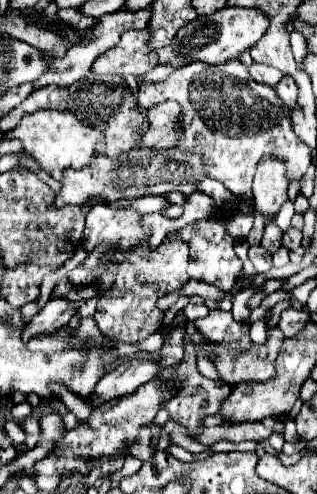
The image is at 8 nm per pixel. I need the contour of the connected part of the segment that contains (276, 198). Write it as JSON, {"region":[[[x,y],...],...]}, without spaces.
{"region":[[[263,159],[253,179],[253,201],[257,213],[254,215],[253,227],[246,237],[250,246],[260,245],[265,228],[263,219],[279,211],[279,207],[287,201],[287,189],[287,163],[283,163],[283,159]]]}

